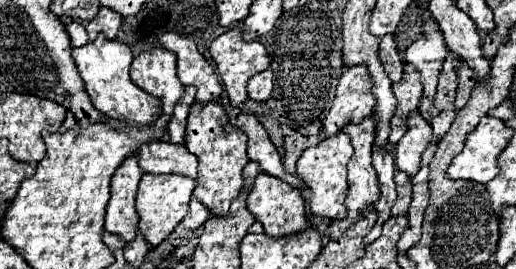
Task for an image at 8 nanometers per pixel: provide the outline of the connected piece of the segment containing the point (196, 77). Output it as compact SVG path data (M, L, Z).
M162 33L158 43L168 51L178 55L178 79L184 85L198 87L196 101L208 103L218 99L222 93L222 85L214 73L214 67L200 55L196 43L190 37L182 37L178 33Z

